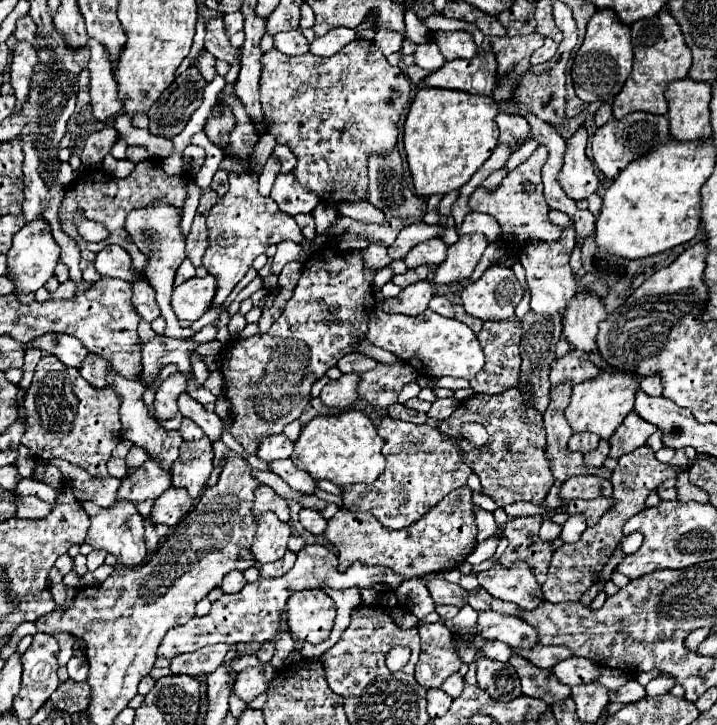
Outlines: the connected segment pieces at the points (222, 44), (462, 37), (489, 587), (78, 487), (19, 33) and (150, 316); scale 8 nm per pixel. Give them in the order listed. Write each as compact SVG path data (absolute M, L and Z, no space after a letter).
M211 18L207 22L207 34L205 34L205 50L211 52L215 58L219 60L225 60L229 66L230 71L225 76L225 82L227 84L233 84L237 80L240 66L239 66L239 48L231 46L229 42L229 36L225 34L225 28L223 28L223 22L221 18Z
M433 32L429 36L441 50L446 61L455 58L473 58L477 54L477 46L469 32Z
M497 564L485 572L479 572L477 578L479 578L479 586L485 588L493 598L513 602L523 610L535 610L535 606L539 606L539 602L543 602L541 588L537 586L535 576L531 574L531 570L527 570L527 566L513 566L511 570L503 570L503 566Z
M53 458L49 464L55 464L65 476L66 487L71 488L77 502L95 502L97 506L109 508L115 502L119 490L119 478L113 476L91 476L87 470L71 466L71 463Z
M23 16L23 18L17 20L17 28L15 28L13 36L15 36L17 40L27 40L27 42L31 42L31 44L37 42L37 40L35 40L35 22L31 20L31 16Z
M145 278L133 282L133 306L145 322L153 322L161 314L155 300L155 290L147 284Z

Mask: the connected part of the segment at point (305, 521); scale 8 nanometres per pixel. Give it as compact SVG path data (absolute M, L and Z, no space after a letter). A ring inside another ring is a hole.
M303 508L299 512L299 522L303 524L305 530L309 530L315 536L321 536L327 528L327 520L317 510L309 510L309 508Z

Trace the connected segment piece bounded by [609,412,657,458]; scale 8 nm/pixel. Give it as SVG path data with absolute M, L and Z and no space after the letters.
M631 412L621 426L615 430L615 434L609 438L611 452L609 458L621 458L623 454L633 452L635 448L641 448L645 440L655 432L657 428L649 422L645 422L637 412Z

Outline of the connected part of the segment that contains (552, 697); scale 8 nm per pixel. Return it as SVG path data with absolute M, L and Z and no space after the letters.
M517 654L509 658L509 664L517 670L525 696L539 698L547 702L549 706L571 696L571 686L565 686L561 682L559 682L559 692L557 692L557 676L553 674L551 668L537 668Z

